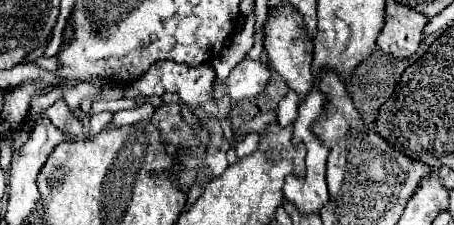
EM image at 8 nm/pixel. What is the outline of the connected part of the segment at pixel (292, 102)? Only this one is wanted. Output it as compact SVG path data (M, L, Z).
M290 90L278 104L278 123L282 127L291 125L298 114L299 97L296 92Z

